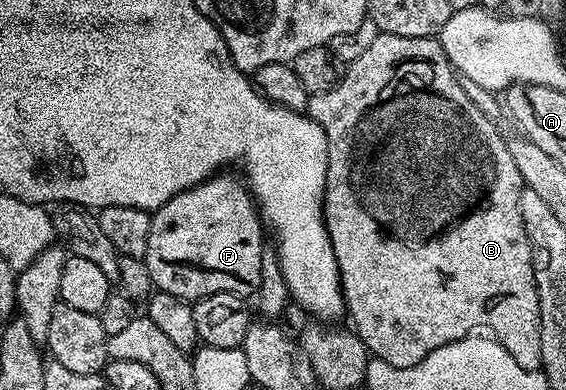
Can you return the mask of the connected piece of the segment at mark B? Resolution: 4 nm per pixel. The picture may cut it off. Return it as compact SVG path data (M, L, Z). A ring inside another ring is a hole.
M380 32L377 38L373 38L369 50L361 54L361 58L346 65L337 86L333 86L327 92L308 95L306 115L316 120L327 135L323 221L327 227L329 242L333 242L333 258L337 258L346 315L351 315L350 323L353 330L365 342L368 353L374 359L389 362L389 366L417 366L417 362L421 362L421 358L425 358L433 350L472 335L471 324L476 324L479 327L476 329L490 334L501 346L505 346L505 350L509 350L509 354L513 354L513 358L520 366L525 366L525 370L540 371L543 355L539 288L535 285L531 243L525 234L519 209L519 199L525 185L517 170L517 162L513 162L513 154L509 154L505 136L495 129L496 121L481 114L481 110L473 104L469 94L465 94L462 83L457 79L457 73L448 62L438 39L429 36L405 38L401 34Z

